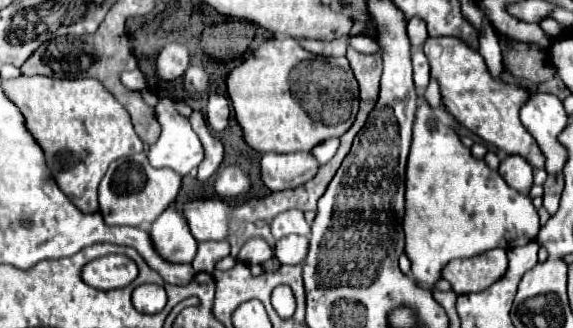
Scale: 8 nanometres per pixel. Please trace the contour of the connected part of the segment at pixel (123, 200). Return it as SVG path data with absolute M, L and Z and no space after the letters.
M146 152L134 154L130 158L120 158L110 164L104 180L100 182L98 198L104 222L110 226L140 226L152 224L178 196L182 186L182 176L164 168L156 170L148 164Z

